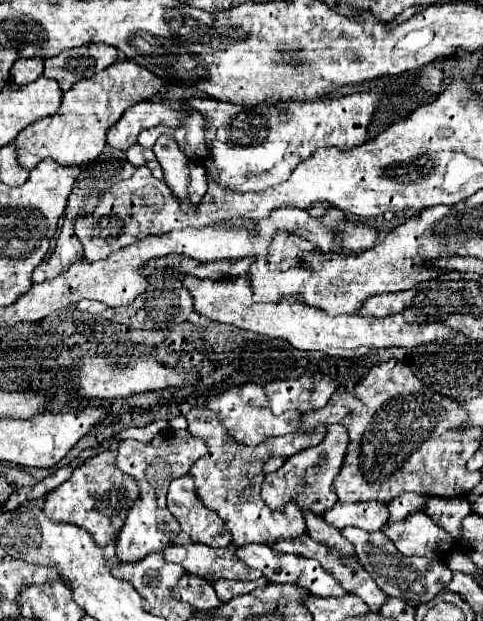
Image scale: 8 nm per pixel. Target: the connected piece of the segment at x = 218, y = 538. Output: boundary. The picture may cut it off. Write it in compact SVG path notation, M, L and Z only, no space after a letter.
M188 474L172 480L172 484L168 488L168 508L170 508L172 516L180 522L180 534L174 538L174 544L200 542L200 544L208 544L212 548L226 548L232 544L232 534L228 532L224 520L220 520L220 516L216 512L212 512L200 504L200 500L196 498L196 492L194 492L194 480Z

